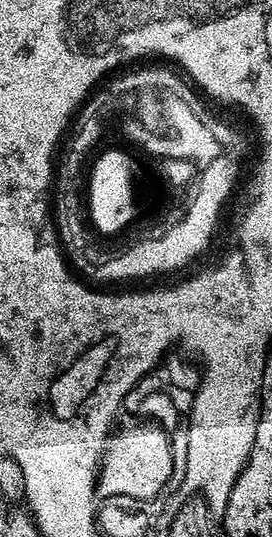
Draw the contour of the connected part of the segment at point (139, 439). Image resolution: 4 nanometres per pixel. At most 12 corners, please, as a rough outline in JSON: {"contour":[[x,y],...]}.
{"contour":[[154,422],[123,426],[98,476],[102,492],[152,500],[169,473]]}

